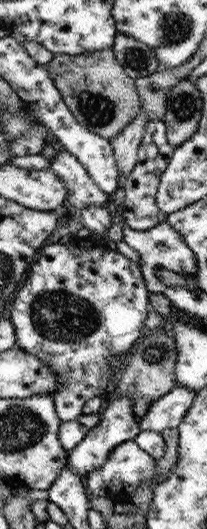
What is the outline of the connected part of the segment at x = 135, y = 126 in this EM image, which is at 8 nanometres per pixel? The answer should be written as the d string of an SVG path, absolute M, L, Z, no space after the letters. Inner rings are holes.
M140 112L121 134L110 139L115 164L120 174L128 176L137 165L137 152L144 137L148 117Z

